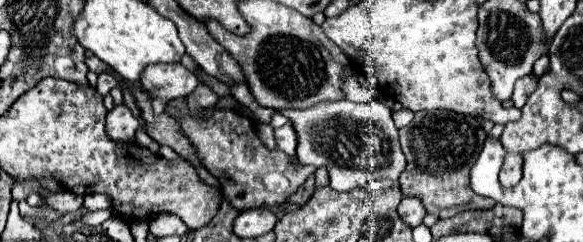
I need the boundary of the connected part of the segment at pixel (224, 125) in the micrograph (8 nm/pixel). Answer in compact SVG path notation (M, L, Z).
M174 99L168 103L168 113L174 115L182 133L188 137L190 145L198 153L198 163L218 179L222 191L226 191L224 199L238 211L254 209L254 207L276 207L286 201L312 173L316 167L292 165L288 155L274 149L266 149L258 135L256 125L250 121L250 153L248 153L248 117L234 109L200 109L192 113L186 105L186 99Z

